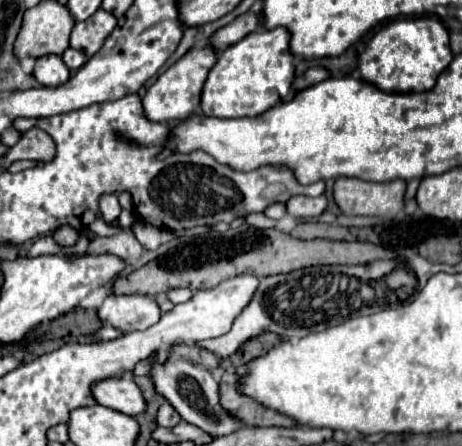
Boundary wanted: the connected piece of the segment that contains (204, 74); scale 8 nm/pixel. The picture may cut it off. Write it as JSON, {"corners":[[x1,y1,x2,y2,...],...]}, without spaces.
{"corners":[[212,46,192,48,176,64,172,64,166,72,162,72,158,80,148,88,146,96,142,98,146,118,154,122,176,122,196,112,200,108,200,96,202,96,204,82,208,78,210,68,216,64,216,58,218,58,218,52]]}

